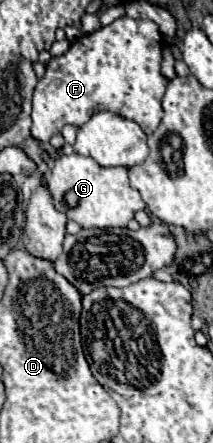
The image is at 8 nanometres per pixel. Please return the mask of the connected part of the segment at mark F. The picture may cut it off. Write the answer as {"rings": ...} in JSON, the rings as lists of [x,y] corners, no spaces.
{"rings":[[[120,17],[112,25],[102,27],[94,33],[82,35],[80,39],[72,41],[70,49],[60,55],[52,57],[46,65],[44,79],[38,81],[32,97],[32,137],[38,141],[48,141],[54,133],[58,133],[66,123],[70,125],[84,125],[92,113],[108,109],[126,119],[136,121],[146,135],[154,133],[158,123],[164,117],[162,97],[168,87],[168,79],[162,75],[162,51],[164,41],[158,25],[150,19],[128,19]]]}

